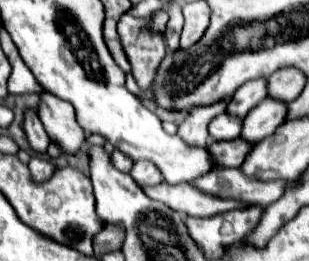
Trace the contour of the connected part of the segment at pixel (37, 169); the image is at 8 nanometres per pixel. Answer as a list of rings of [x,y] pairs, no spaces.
[[[36,155],[36,157],[32,157],[32,161],[30,161],[30,175],[32,175],[32,179],[36,181],[36,183],[42,183],[42,181],[48,181],[50,177],[52,177],[52,173],[54,173],[54,163],[48,159],[48,157],[40,157],[40,155]]]

